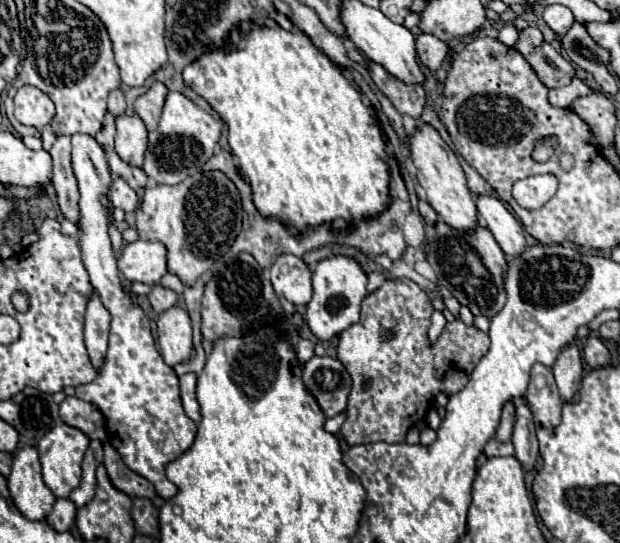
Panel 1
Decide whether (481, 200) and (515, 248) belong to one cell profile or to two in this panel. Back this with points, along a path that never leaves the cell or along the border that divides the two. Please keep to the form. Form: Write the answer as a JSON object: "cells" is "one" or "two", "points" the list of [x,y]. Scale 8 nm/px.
{"cells":"one","points":[[511,230],[517,246]]}

